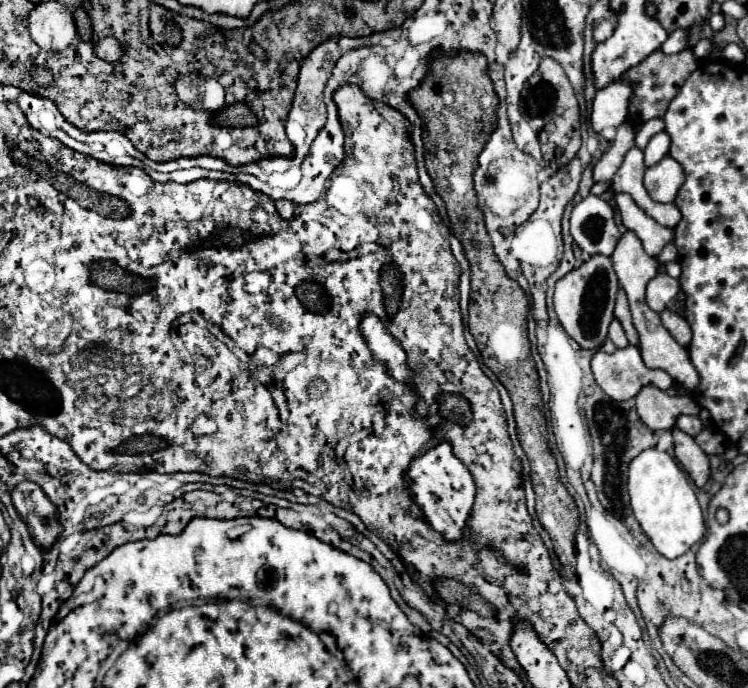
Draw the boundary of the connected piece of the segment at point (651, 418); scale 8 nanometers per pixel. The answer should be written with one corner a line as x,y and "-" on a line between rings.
646,385
636,395
636,409
650,429
674,429
680,415
698,415
702,407
696,403
694,395
670,397
670,393
654,385

